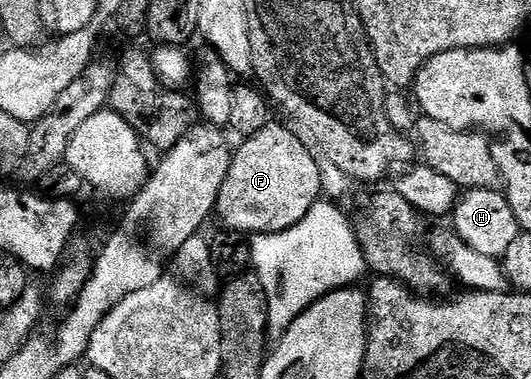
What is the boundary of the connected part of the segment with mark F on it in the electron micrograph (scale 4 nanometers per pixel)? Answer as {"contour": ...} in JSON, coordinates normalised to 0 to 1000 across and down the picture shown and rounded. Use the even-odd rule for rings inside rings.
{"contour":[[[512,317],[505,332],[492,338],[492,348],[460,361],[456,372],[452,372],[458,377],[452,380],[450,396],[446,385],[446,393],[441,398],[441,404],[437,404],[435,441],[424,464],[424,475],[416,485],[416,507],[412,509],[412,522],[405,533],[409,575],[414,575],[414,580],[427,594],[422,599],[426,599],[429,609],[460,623],[478,623],[484,617],[520,617],[531,607],[552,602],[552,591],[559,591],[567,580],[574,580],[574,570],[582,559],[582,549],[589,549],[589,538],[597,530],[603,530],[605,515],[608,512],[608,451],[605,446],[603,420],[599,414],[593,420],[591,412],[586,409],[588,388],[584,383],[578,388],[576,380],[571,377],[569,369],[546,343],[550,335],[546,330],[540,332],[531,332],[531,327],[525,325],[525,317]]]}

